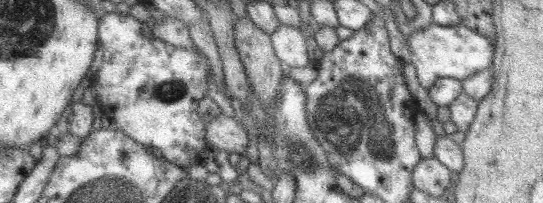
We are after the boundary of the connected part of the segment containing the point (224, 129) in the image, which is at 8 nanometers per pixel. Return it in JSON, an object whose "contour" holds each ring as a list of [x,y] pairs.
{"contour":[[[221,113],[215,119],[210,120],[207,137],[210,146],[225,150],[230,155],[232,153],[246,155],[246,151],[250,147],[250,135],[242,123]]]}

